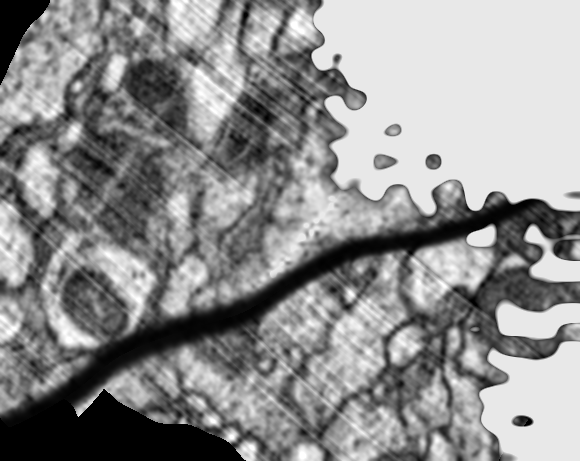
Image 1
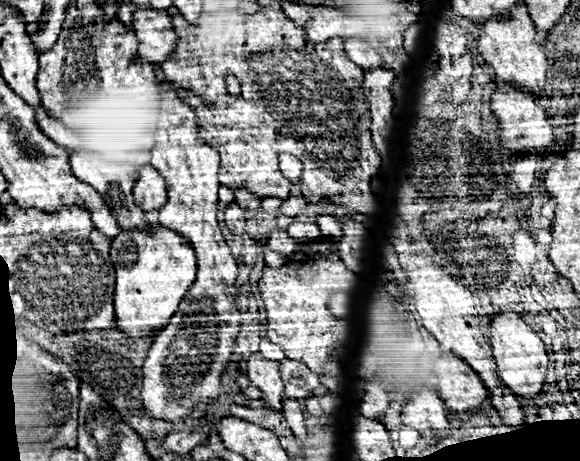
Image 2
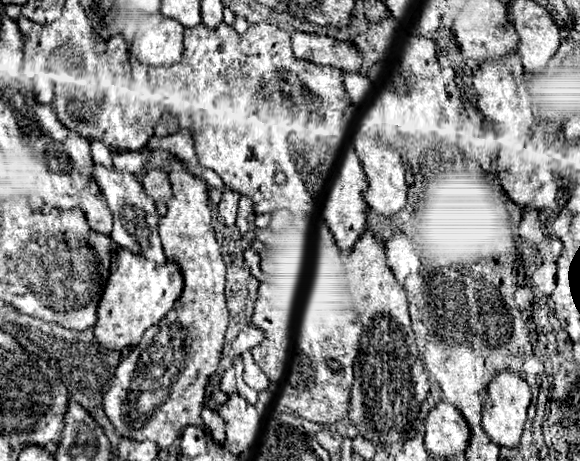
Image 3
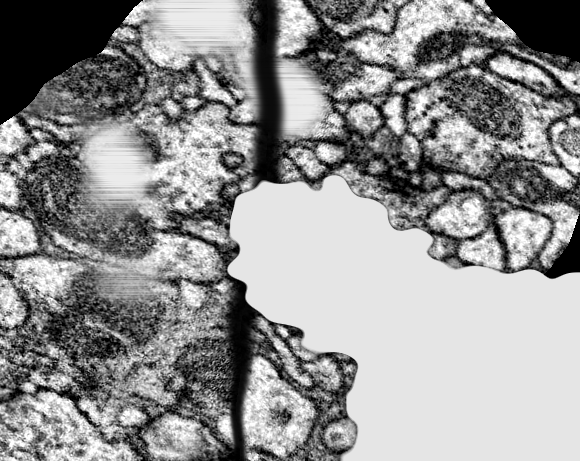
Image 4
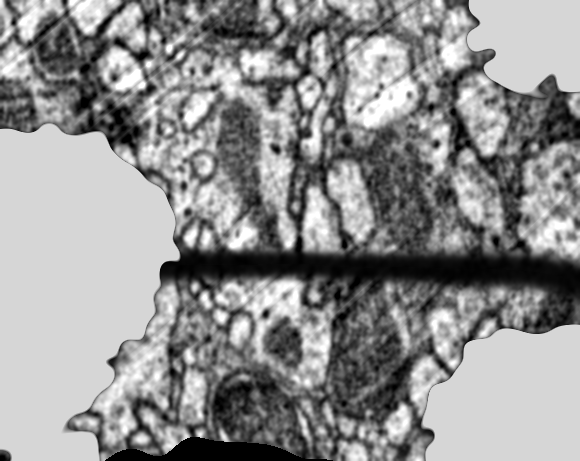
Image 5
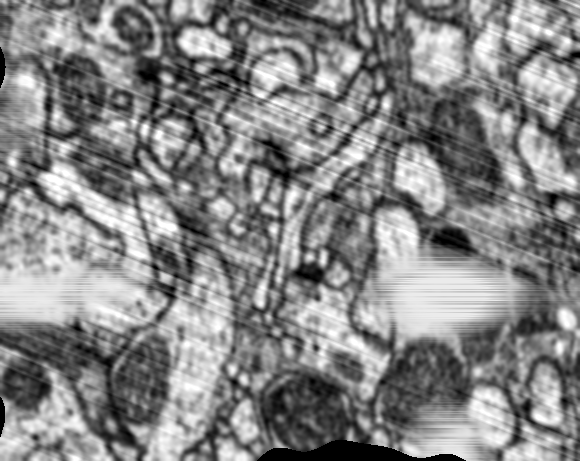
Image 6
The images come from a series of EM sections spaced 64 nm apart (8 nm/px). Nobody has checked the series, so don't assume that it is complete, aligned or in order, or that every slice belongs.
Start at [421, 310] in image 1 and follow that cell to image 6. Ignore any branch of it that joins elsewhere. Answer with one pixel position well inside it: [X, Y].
[111, 309]

